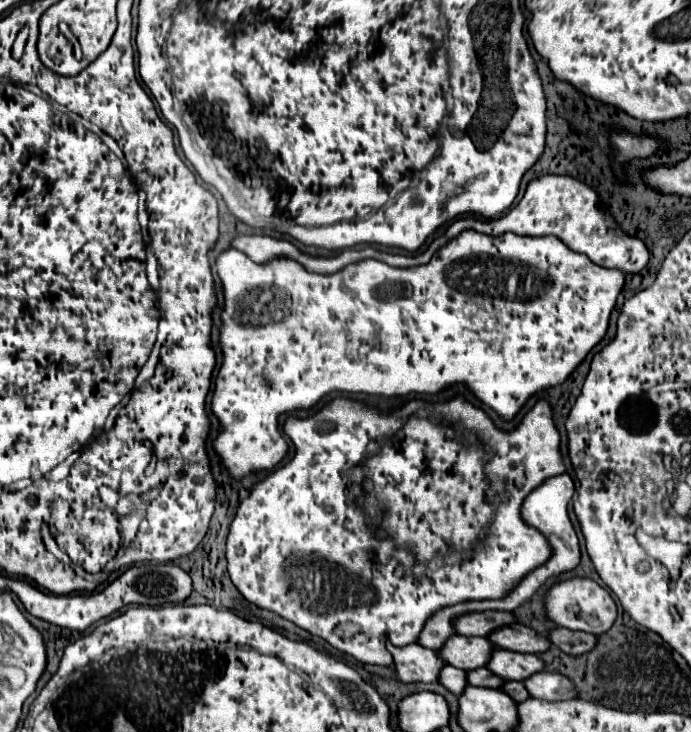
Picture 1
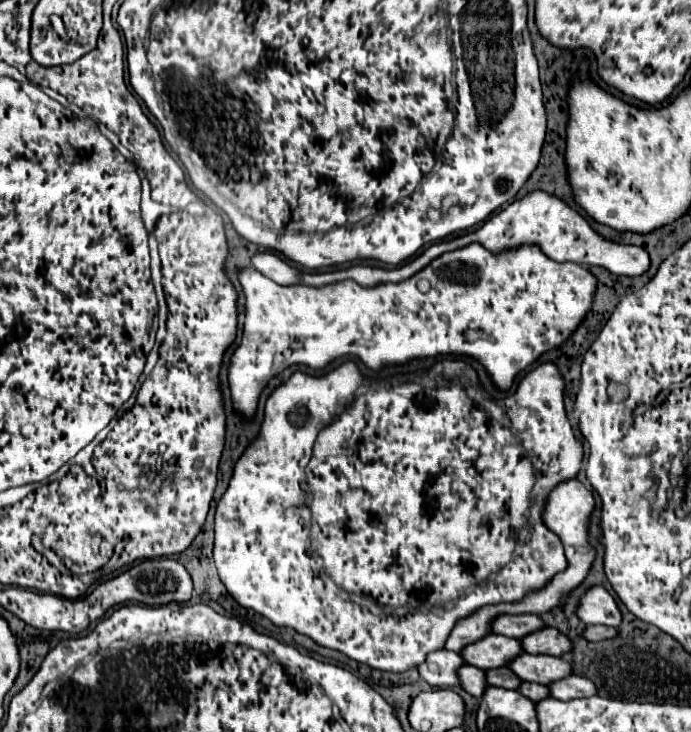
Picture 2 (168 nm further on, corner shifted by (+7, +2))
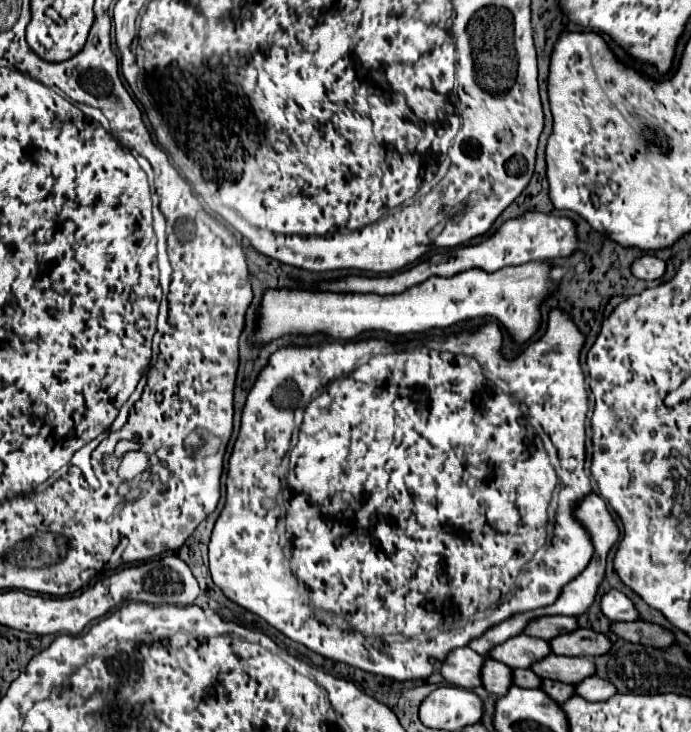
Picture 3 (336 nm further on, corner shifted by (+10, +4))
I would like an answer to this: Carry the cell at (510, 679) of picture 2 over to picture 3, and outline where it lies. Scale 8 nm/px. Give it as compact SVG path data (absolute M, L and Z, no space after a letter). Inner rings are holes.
M514 670L514 684L520 688L540 688L542 678L538 678L532 670Z

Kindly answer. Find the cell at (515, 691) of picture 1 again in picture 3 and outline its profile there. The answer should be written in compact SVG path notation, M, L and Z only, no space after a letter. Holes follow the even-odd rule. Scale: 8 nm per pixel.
M544 680L542 682L542 690L552 698L556 700L558 704L564 704L570 696L574 696L574 684L562 684L562 682L556 682L556 680Z

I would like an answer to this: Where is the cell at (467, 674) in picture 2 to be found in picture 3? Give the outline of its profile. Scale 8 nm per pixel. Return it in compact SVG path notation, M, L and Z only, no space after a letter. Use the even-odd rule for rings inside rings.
M486 660L484 668L482 668L482 682L484 682L484 688L488 692L494 692L498 696L504 696L510 686L514 684L514 680L510 680L512 676L512 668L498 662L498 660Z

